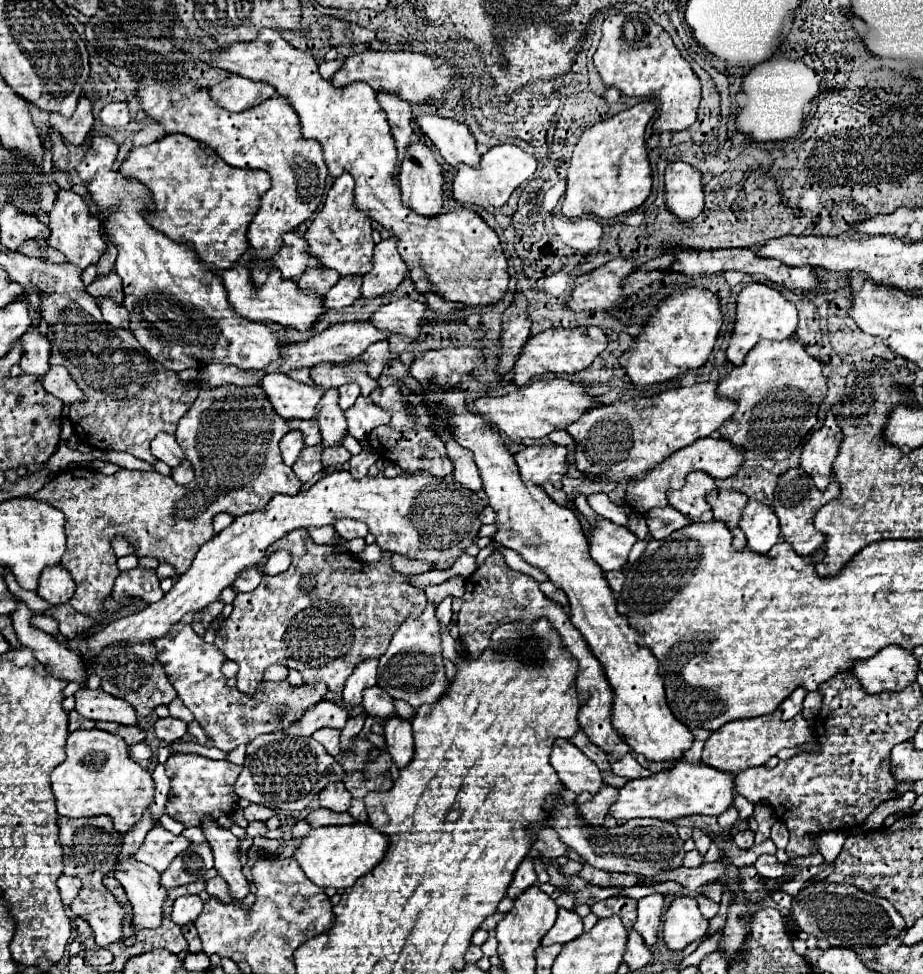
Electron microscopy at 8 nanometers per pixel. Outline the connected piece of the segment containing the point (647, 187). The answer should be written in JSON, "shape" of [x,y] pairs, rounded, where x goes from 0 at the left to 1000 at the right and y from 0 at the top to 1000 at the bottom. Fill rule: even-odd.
{"shape":[[[696,104],[631,137],[615,174],[615,194],[609,208],[609,219],[613,223],[624,225],[646,221],[652,225],[663,225],[693,213],[702,204],[706,196],[706,174],[698,137],[709,116],[711,106]]]}

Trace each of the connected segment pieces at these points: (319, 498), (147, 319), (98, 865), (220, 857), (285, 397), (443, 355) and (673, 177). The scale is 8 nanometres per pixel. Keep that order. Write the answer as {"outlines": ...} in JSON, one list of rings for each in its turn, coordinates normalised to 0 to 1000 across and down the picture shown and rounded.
{"outlines":[[[[362,484],[319,510],[299,508],[286,523],[256,531],[243,545],[217,562],[206,584],[171,619],[163,619],[158,625],[126,636],[111,648],[102,650],[95,656],[98,670],[104,672],[124,658],[154,660],[178,654],[184,642],[193,640],[199,629],[217,627],[225,619],[234,617],[238,607],[249,603],[262,584],[282,578],[288,572],[288,564],[316,543],[362,539],[362,535],[379,531],[399,539],[414,566],[433,568],[444,574],[470,576],[472,584],[485,584],[503,568],[503,564],[514,557],[522,541],[522,523],[524,514],[518,506],[498,498],[488,498],[459,484],[446,488],[436,486],[427,492],[418,492],[414,488],[394,490],[392,494],[381,492],[377,484]]],[[[102,139],[91,163],[82,169],[82,178],[104,208],[102,221],[117,217],[111,237],[128,256],[126,280],[134,293],[134,315],[141,321],[141,340],[145,346],[165,369],[189,383],[217,379],[223,373],[286,379],[303,367],[299,342],[251,319],[238,282],[219,272],[208,252],[186,247],[156,225],[156,219],[167,217],[165,200],[152,186],[121,174],[126,159],[128,147],[124,143]]],[[[113,837],[108,839],[95,839],[95,841],[74,841],[65,839],[65,866],[69,870],[69,896],[80,898],[89,902],[89,913],[85,921],[76,927],[76,933],[95,946],[104,960],[104,972],[117,972],[119,968],[128,966],[132,962],[132,946],[134,946],[134,933],[130,933],[128,925],[119,919],[119,915],[111,909],[111,902],[119,896],[121,888],[126,886],[130,874],[132,874],[132,855],[124,857],[121,843]]],[[[221,839],[219,855],[228,866],[232,878],[232,892],[247,907],[249,919],[256,925],[267,923],[271,917],[271,909],[262,896],[262,886],[258,882],[258,872],[260,872],[258,859],[254,859],[247,851],[238,849],[234,843],[225,843],[225,839]]],[[[290,383],[282,393],[297,416],[299,424],[314,430],[342,430],[345,412],[353,403],[351,397],[323,393],[308,383]]],[[[483,356],[475,360],[459,360],[444,375],[444,385],[457,395],[468,391],[479,397],[498,393],[498,387],[511,383],[524,373],[524,364],[514,356]]],[[[741,165],[722,171],[722,210],[737,225],[752,225],[763,215],[763,192],[758,176]]]]}

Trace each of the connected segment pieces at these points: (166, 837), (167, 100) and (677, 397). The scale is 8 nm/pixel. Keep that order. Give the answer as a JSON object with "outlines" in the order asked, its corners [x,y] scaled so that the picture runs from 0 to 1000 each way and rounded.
{"outlines":[[[[167,847],[160,853],[154,870],[147,874],[145,882],[165,888],[171,896],[176,896],[186,886],[186,882],[195,878],[204,868],[206,863],[199,857],[186,857],[176,847]]],[[[180,85],[158,87],[147,100],[152,102],[154,112],[176,126],[182,137],[199,137],[230,151],[251,171],[284,174],[293,178],[295,192],[282,203],[282,215],[269,235],[269,249],[275,256],[273,268],[293,268],[293,264],[303,258],[306,241],[323,235],[323,231],[345,217],[355,182],[353,167],[349,165],[349,151],[345,145],[327,141],[325,124],[316,108],[306,100],[295,100],[262,116],[249,116],[236,110],[223,91],[208,85],[193,91]]],[[[754,393],[750,397],[730,397],[719,403],[696,408],[696,410],[683,410],[683,412],[667,412],[663,416],[648,416],[646,420],[635,422],[624,434],[615,436],[618,449],[624,453],[622,461],[622,475],[628,486],[635,490],[650,490],[657,494],[674,494],[674,490],[680,492],[698,492],[700,484],[709,482],[709,477],[715,477],[722,469],[732,465],[735,461],[752,455],[761,449],[771,449],[776,440],[793,428],[797,422],[797,414],[791,410],[782,410],[776,406],[776,393]]]]}

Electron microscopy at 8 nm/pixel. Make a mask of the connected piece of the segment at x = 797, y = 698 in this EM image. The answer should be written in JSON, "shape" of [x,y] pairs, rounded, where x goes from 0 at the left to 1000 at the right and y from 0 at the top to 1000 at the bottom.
{"shape":[[[865,705],[865,707],[845,724],[845,728],[847,728],[847,738],[849,738],[849,740],[858,738],[860,734],[865,734],[865,732],[869,730],[869,720],[871,720],[871,716],[873,716],[873,709],[871,709],[869,705]]]}

